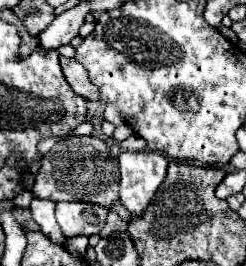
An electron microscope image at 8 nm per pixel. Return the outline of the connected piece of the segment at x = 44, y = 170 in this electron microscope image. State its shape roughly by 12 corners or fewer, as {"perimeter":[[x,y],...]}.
{"perimeter":[[95,136],[43,156],[31,190],[113,208],[119,164]]}

